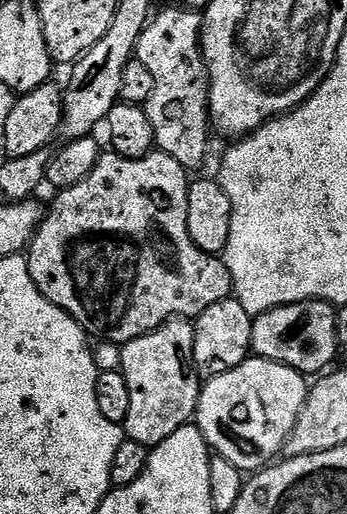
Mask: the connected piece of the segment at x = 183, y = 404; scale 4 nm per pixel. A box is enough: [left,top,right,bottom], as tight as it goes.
[120,320,203,447]

